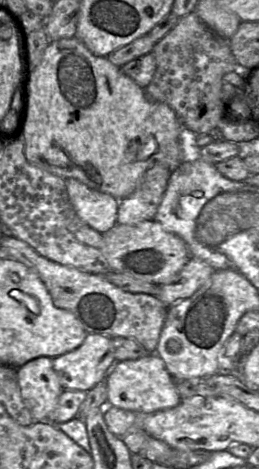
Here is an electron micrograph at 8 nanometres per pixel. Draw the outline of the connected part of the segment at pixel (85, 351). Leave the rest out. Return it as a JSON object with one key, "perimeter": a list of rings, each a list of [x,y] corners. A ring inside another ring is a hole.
{"perimeter":[[[88,334],[81,346],[53,359],[64,390],[89,391],[106,379],[116,363],[110,337]]]}

